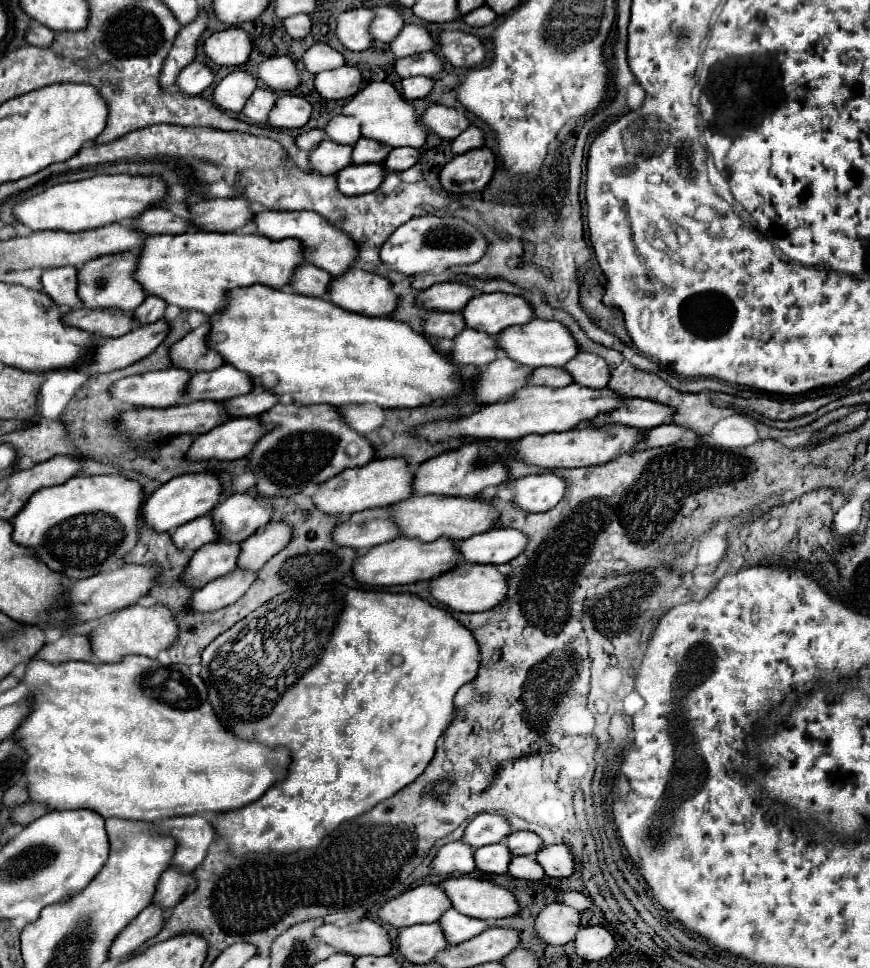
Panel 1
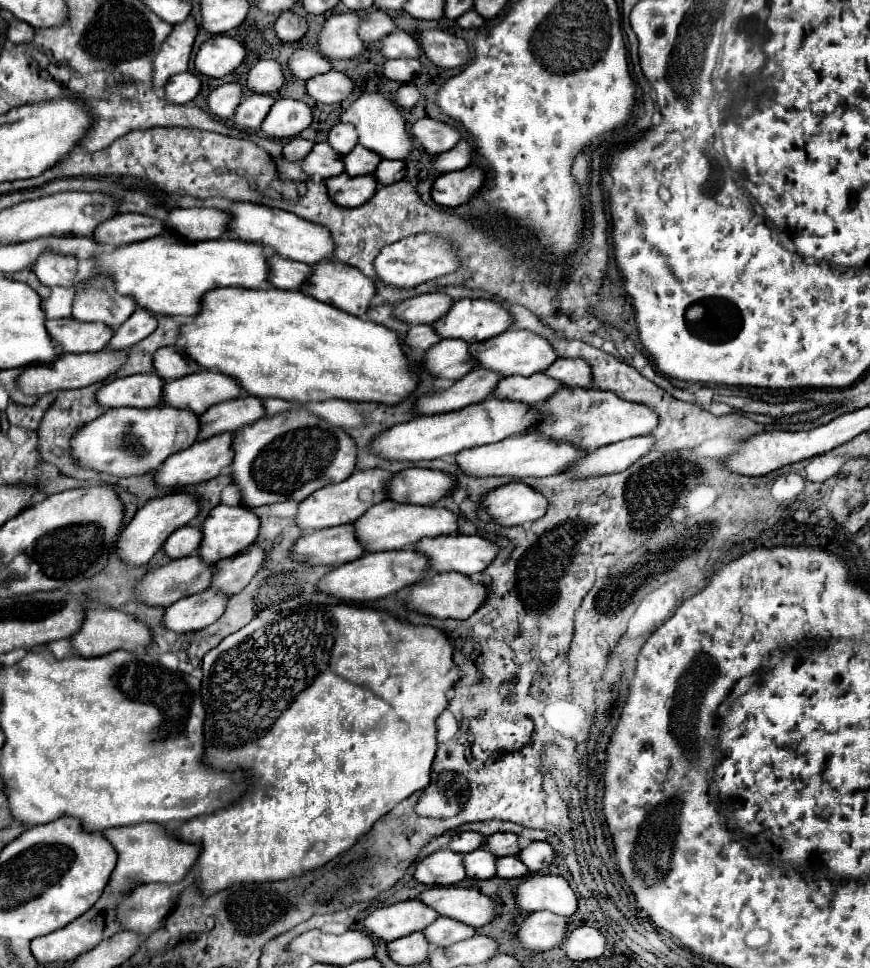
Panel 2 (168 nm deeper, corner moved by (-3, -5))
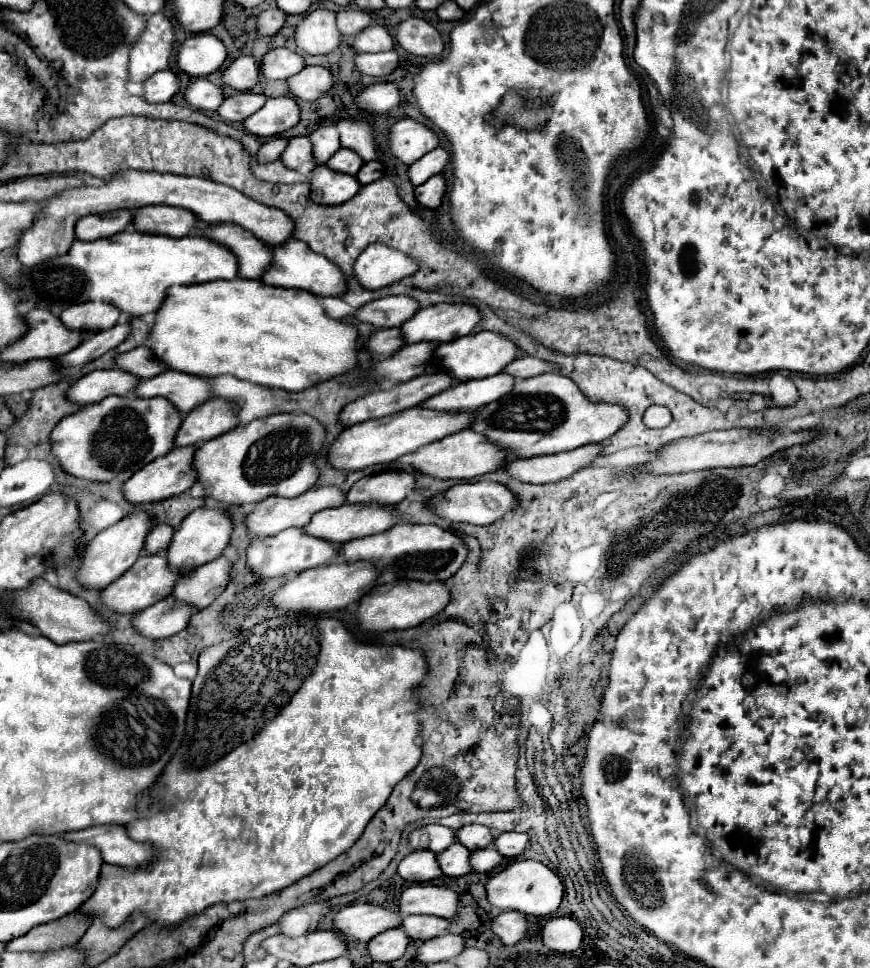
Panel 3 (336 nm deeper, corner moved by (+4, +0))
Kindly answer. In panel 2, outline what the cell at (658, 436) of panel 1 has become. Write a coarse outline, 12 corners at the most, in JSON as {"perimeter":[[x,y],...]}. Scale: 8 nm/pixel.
{"perimeter":[[654,437],[604,445],[568,473],[618,473],[654,449]]}

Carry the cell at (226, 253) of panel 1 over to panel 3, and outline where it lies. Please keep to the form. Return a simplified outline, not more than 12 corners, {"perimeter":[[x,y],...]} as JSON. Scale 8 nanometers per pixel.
{"perimeter":[[125,230],[27,270],[41,308],[159,310],[169,286],[237,278],[203,236]]}

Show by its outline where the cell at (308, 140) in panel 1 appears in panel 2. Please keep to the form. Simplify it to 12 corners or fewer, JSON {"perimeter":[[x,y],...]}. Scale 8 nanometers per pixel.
{"perimeter":[[294,137],[284,145],[288,161],[302,161],[314,141]]}

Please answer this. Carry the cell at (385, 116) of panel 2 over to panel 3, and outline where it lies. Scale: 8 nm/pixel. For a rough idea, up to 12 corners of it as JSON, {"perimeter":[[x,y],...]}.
{"perimeter":[[359,120],[337,124],[341,148],[365,162],[377,158],[373,126]]}

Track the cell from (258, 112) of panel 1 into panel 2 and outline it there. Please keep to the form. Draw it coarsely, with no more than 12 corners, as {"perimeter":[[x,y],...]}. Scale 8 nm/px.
{"perimeter":[[252,93],[236,109],[234,121],[260,129],[274,105],[272,95]]}

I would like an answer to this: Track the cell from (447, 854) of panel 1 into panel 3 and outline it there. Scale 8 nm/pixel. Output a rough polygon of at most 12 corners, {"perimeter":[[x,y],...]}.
{"perimeter":[[429,850],[405,856],[397,874],[409,882],[441,876],[437,858]]}

